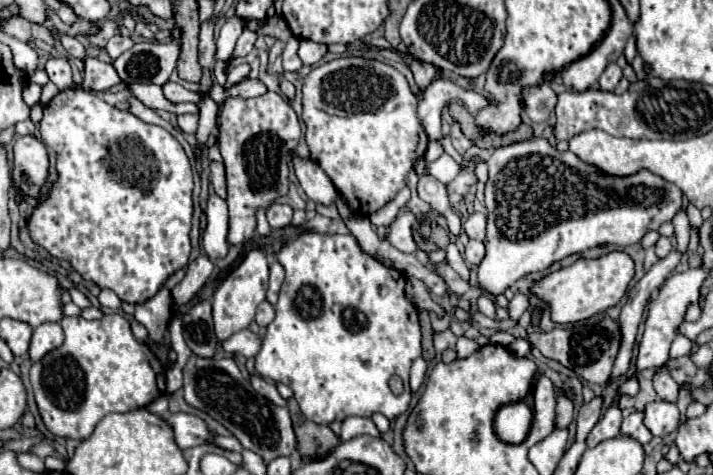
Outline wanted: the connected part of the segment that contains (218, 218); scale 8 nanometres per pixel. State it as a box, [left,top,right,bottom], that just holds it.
[201,192,229,260]

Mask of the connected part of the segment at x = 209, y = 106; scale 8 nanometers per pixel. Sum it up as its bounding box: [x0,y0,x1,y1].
[195,96,217,144]

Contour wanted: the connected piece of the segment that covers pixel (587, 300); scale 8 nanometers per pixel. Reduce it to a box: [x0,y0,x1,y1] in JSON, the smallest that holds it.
[531,252,633,324]

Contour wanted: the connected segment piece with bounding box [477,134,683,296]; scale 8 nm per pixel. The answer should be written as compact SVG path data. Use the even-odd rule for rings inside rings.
M545 134L525 142L495 148L487 160L487 166L487 254L477 268L477 284L493 296L503 294L511 284L531 272L547 270L553 262L559 262L565 256L581 254L599 244L615 244L621 248L637 244L645 232L657 230L663 222L669 222L681 210L683 192L671 182L665 182L665 178L655 176L649 170L639 170L629 178L613 178L611 174L601 174L597 166L581 162L581 158L577 158L573 152L557 152Z

